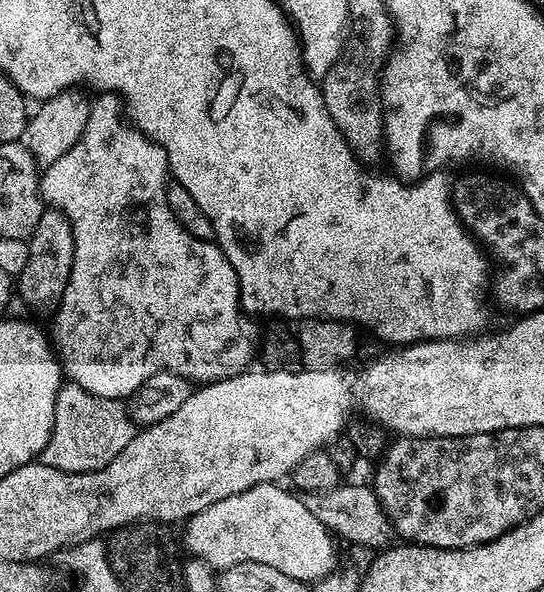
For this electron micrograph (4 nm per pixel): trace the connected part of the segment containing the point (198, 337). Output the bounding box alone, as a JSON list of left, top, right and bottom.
[39,93,257,401]

